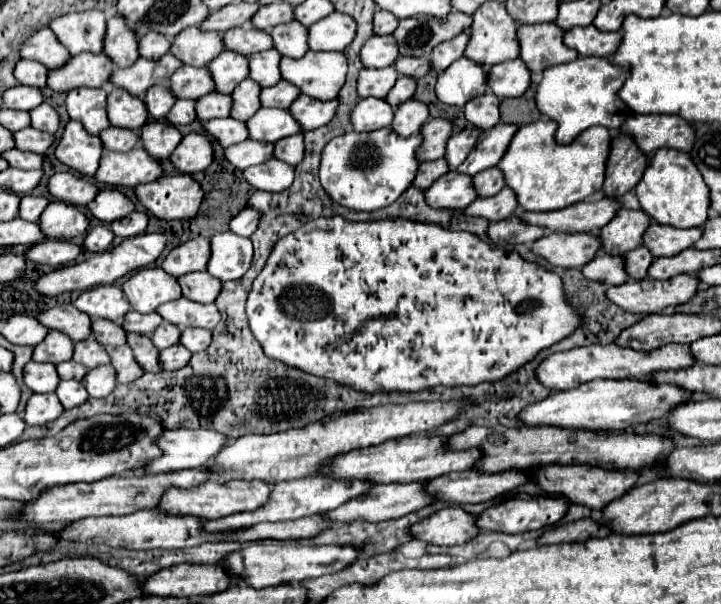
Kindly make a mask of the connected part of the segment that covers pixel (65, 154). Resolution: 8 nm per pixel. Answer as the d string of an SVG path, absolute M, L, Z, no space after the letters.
M70 120L54 150L54 156L74 172L94 176L98 170L102 150L104 148L98 136L90 136L80 122Z

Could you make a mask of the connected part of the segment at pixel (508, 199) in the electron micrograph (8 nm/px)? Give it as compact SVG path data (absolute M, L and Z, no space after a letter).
M502 188L496 196L492 198L478 198L474 200L466 210L464 216L472 216L472 218L484 218L488 222L496 222L496 220L506 220L508 216L514 214L514 210L518 208L518 202L512 194L512 190Z

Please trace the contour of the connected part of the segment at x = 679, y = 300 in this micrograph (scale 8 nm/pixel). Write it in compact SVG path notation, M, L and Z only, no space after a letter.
M678 274L668 280L628 280L620 286L606 290L606 298L632 314L658 314L666 306L678 306L688 302L698 286L698 278L692 274Z

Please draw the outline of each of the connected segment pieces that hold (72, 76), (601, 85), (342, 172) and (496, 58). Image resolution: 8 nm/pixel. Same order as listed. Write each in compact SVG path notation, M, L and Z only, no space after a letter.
M78 54L64 66L48 70L48 88L54 92L68 92L80 86L100 88L112 74L112 62L104 54Z
M578 56L572 62L550 66L544 70L544 78L536 88L538 110L558 124L554 134L558 144L570 144L580 132L590 126L606 126L608 130L618 130L624 118L630 116L628 106L618 98L618 90L624 84L624 68L614 66L608 58L584 58Z
M390 128L374 132L348 132L332 138L320 162L320 184L334 202L350 210L380 210L400 198L400 194L412 186L418 170L416 148L420 146L420 134L400 138Z
M484 2L472 16L470 40L464 56L482 68L514 60L518 56L516 22L500 2Z

